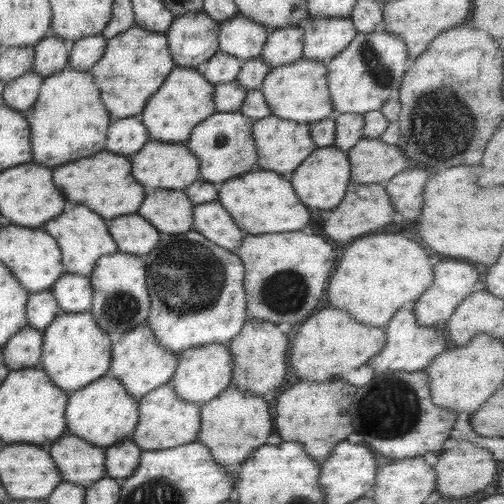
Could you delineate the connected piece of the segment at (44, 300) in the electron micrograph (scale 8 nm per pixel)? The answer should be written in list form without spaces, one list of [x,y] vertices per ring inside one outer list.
[[[50,290],[34,293],[29,297],[26,305],[28,326],[44,331],[61,312]]]

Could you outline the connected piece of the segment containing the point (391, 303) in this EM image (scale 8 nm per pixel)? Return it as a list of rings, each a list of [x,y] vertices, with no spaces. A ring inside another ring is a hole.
[[[374,234],[352,242],[328,284],[328,304],[346,310],[358,322],[384,327],[404,307],[416,302],[434,280],[430,252],[400,234]]]

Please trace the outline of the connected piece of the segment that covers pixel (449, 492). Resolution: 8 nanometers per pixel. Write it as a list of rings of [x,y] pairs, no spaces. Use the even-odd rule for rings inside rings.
[[[460,441],[460,444],[456,444],[452,449],[439,452],[438,462],[433,467],[437,474],[436,491],[448,498],[464,498],[472,496],[478,490],[485,490],[488,484],[492,484],[499,470],[498,461],[494,460],[489,450],[468,441]]]

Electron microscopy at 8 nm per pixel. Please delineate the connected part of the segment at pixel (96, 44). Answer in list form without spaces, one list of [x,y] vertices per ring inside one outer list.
[[[101,34],[81,38],[71,45],[68,66],[79,71],[88,71],[104,54],[107,39]]]

